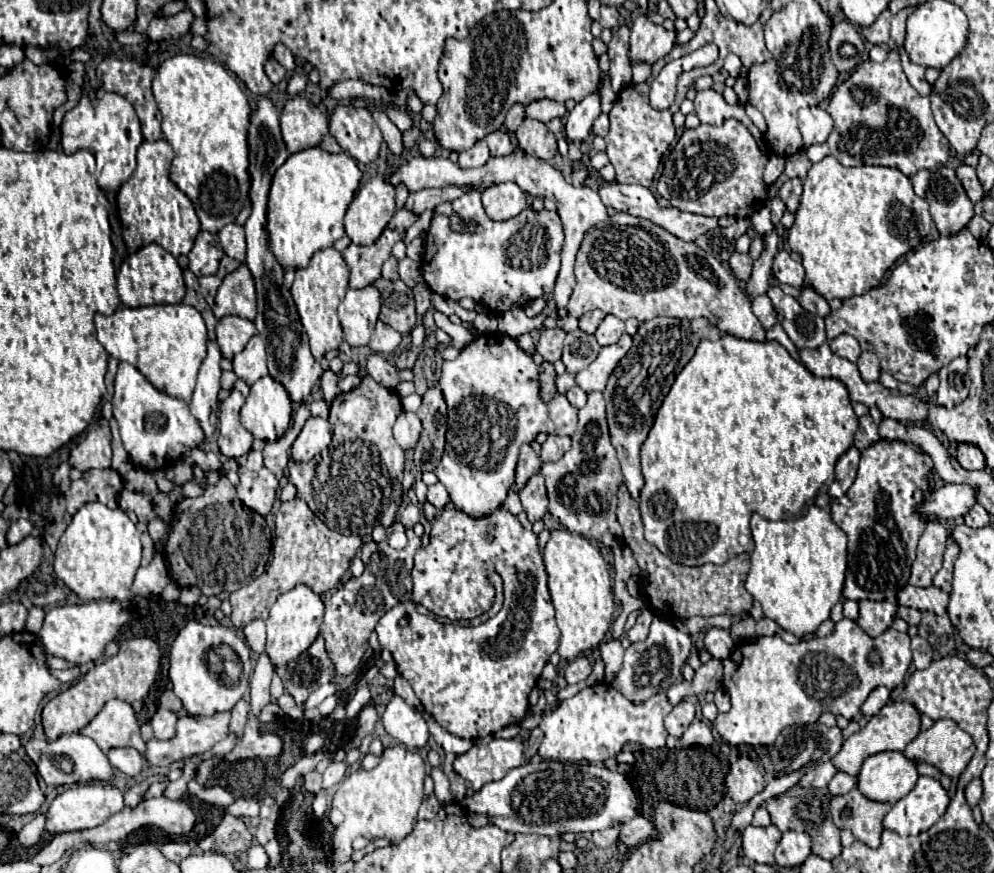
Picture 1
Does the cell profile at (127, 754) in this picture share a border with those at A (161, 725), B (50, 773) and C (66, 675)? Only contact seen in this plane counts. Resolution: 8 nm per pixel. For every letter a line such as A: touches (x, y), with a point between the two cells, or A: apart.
A: apart
B: touches (109, 761)
C: apart

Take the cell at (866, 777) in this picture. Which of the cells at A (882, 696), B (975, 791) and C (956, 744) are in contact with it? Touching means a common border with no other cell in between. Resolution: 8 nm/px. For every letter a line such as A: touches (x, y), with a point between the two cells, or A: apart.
A: apart
B: apart
C: touches (909, 758)

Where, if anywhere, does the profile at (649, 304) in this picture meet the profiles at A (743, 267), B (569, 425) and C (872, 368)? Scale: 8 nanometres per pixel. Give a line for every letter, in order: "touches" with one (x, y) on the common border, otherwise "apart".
A: touches (732, 273)
B: apart
C: apart

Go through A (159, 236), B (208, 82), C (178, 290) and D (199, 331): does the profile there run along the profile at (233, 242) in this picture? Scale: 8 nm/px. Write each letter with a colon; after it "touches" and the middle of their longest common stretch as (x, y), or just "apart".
A: apart
B: touches (223, 226)
C: apart
D: apart

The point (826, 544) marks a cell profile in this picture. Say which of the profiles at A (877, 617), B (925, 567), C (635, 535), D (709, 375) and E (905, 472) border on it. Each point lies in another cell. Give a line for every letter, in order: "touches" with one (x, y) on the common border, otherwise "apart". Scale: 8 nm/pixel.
A: apart
B: apart
C: touches (746, 579)
D: touches (770, 519)
E: touches (846, 548)

